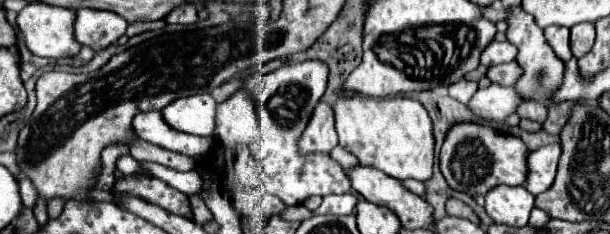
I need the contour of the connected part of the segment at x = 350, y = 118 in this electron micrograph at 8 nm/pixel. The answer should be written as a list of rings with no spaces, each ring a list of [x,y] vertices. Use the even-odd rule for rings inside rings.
[[[355,95],[335,103],[335,127],[339,145],[353,153],[361,165],[381,169],[383,173],[403,181],[427,181],[433,175],[433,131],[425,107],[409,97],[369,99]]]

